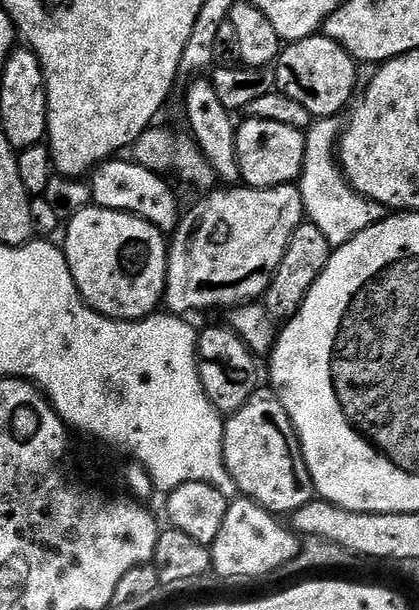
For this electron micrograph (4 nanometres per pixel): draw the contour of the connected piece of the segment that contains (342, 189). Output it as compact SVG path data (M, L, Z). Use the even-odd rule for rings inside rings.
M306 139L305 161L301 167L299 187L308 223L319 226L319 231L323 238L327 238L330 249L343 246L351 238L355 238L355 234L375 226L387 216L384 204L368 200L349 185L335 159L334 141L332 144L329 140Z

